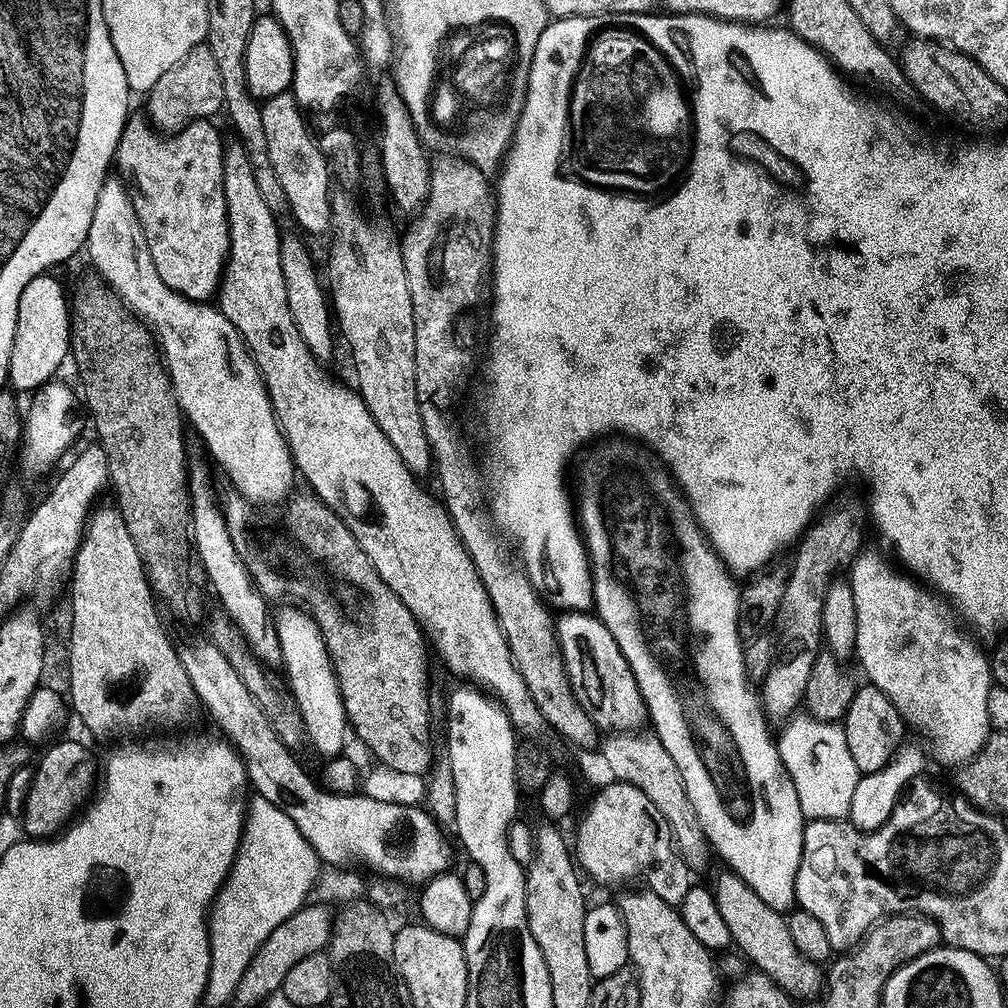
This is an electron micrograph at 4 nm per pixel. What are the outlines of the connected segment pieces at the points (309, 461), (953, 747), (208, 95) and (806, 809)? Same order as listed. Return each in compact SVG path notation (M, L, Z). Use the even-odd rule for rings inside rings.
M239 142L229 143L224 149L224 193L226 194L226 210L228 211L228 259L224 265L224 274L218 289L218 307L238 330L244 339L248 353L254 358L260 376L268 391L272 408L276 411L276 421L288 441L288 449L292 451L292 462L297 473L308 479L307 487L319 496L333 512L344 512L348 516L345 524L352 520L352 528L360 524L360 516L369 516L373 510L364 511L364 496L376 496L376 488L384 488L384 496L388 492L396 492L396 484L404 480L408 472L394 446L387 440L370 410L364 405L359 392L347 392L340 384L335 384L321 365L312 356L306 342L291 317L287 305L286 282L283 281L279 244L282 228L276 225L277 217L272 214L270 206L262 198L259 181L255 178L253 157L249 149Z
M863 552L850 564L850 583L858 622L855 659L860 659L868 675L865 676L867 683L878 686L878 690L882 690L882 694L894 702L911 727L913 724L921 728L932 739L931 759L933 756L938 763L953 766L967 764L976 756L978 749L988 742L990 735L986 698L994 687L994 681L989 653L983 652L971 640L973 637L962 627L953 609L931 587L905 574L887 559L884 561L878 553Z
M207 43L190 50L190 54L182 58L182 62L166 70L166 74L158 78L152 91L147 93L146 100L148 100L147 119L160 130L179 130L191 124L193 120L215 117L215 112L225 107L223 78L219 73L218 62L215 61Z
M797 714L783 725L778 747L784 769L798 790L798 806L808 820L844 820L850 810L850 798L854 798L854 786L858 786L861 772L850 758L846 746L846 734L839 723L815 720L807 714Z

